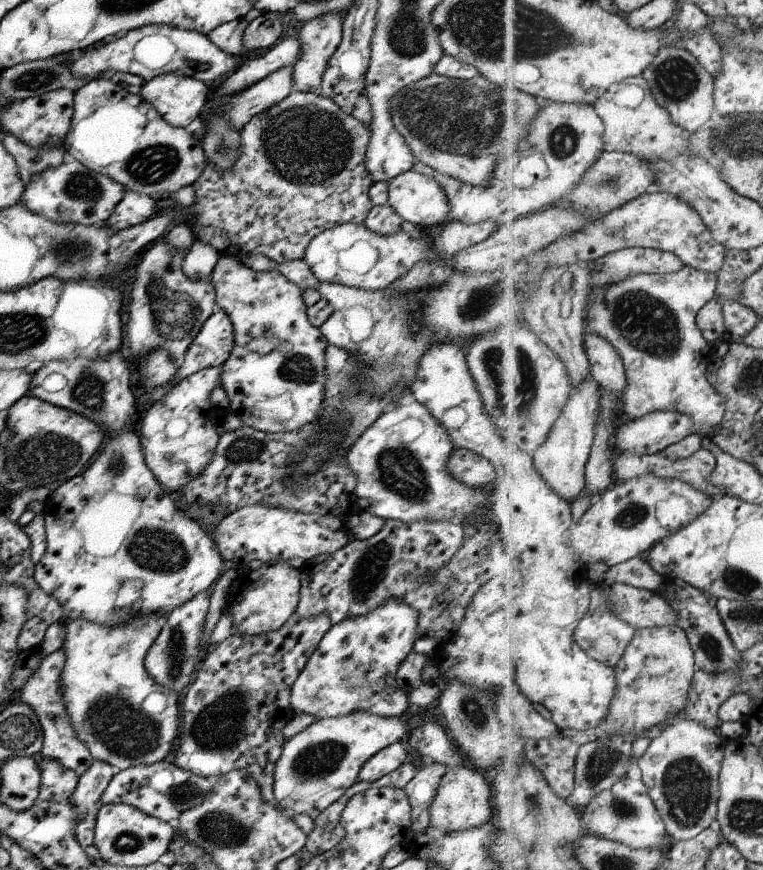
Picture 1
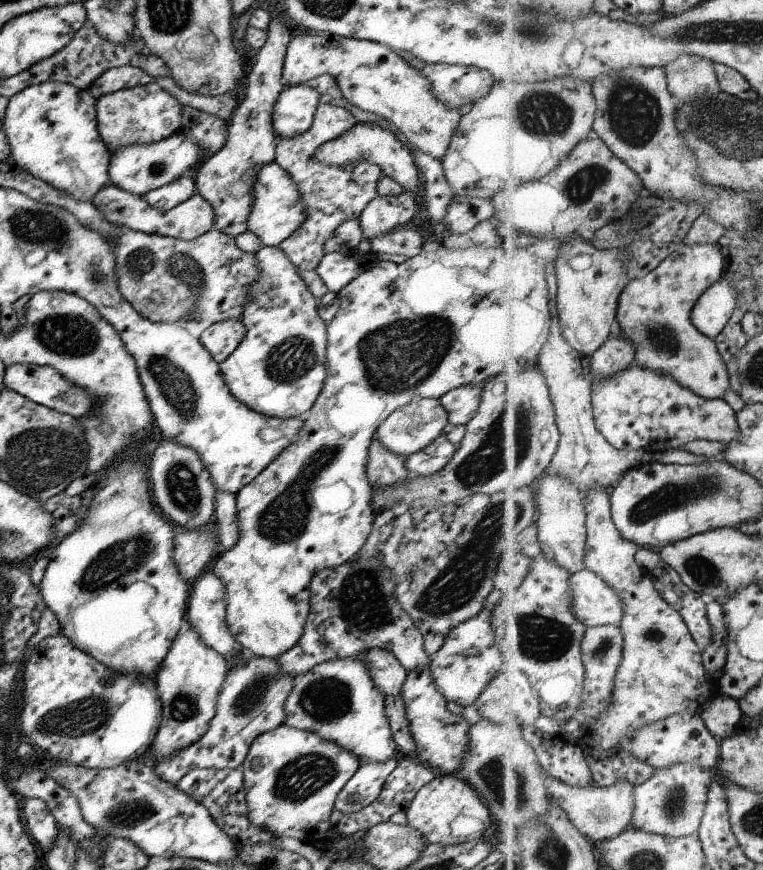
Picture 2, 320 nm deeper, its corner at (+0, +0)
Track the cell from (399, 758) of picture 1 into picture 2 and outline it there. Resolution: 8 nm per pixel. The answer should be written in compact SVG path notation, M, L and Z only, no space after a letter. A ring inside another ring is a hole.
M398 756L382 763L360 763L355 774L341 787L333 803L333 811L354 813L371 804L381 792L384 780L398 763Z

